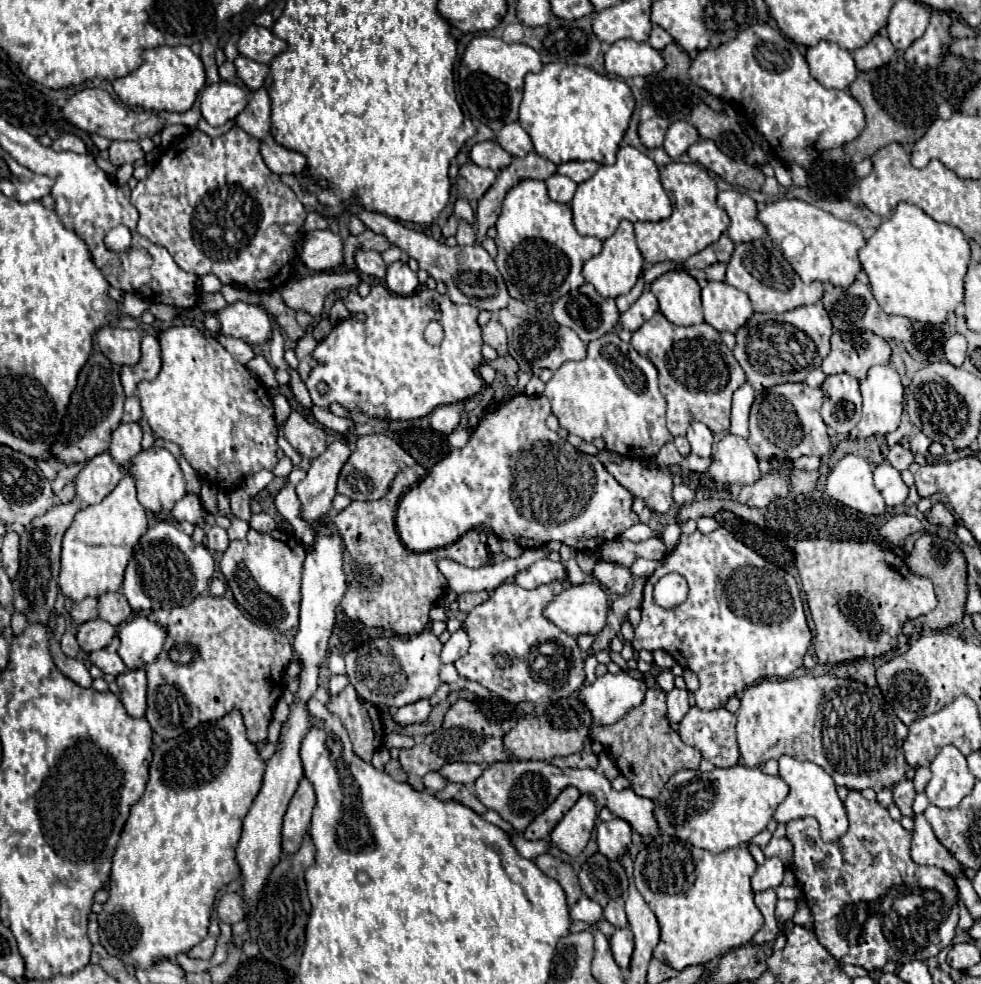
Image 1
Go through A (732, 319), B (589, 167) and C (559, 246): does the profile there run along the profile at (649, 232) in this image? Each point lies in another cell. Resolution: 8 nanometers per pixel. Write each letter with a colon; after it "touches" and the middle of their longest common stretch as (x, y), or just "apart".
A: apart
B: apart
C: apart

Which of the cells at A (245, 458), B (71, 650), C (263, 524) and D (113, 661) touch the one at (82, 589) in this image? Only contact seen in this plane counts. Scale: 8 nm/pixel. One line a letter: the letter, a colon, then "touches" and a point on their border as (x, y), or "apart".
A: apart
B: apart
C: apart
D: apart

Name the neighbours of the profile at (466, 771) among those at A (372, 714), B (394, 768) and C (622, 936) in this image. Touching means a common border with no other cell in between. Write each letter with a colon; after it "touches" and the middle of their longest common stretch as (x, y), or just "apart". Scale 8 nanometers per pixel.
A: apart
B: apart
C: apart

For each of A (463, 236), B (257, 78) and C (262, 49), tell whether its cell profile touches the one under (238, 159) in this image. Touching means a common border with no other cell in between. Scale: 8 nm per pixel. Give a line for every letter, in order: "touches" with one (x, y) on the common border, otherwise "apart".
A: apart
B: apart
C: apart

